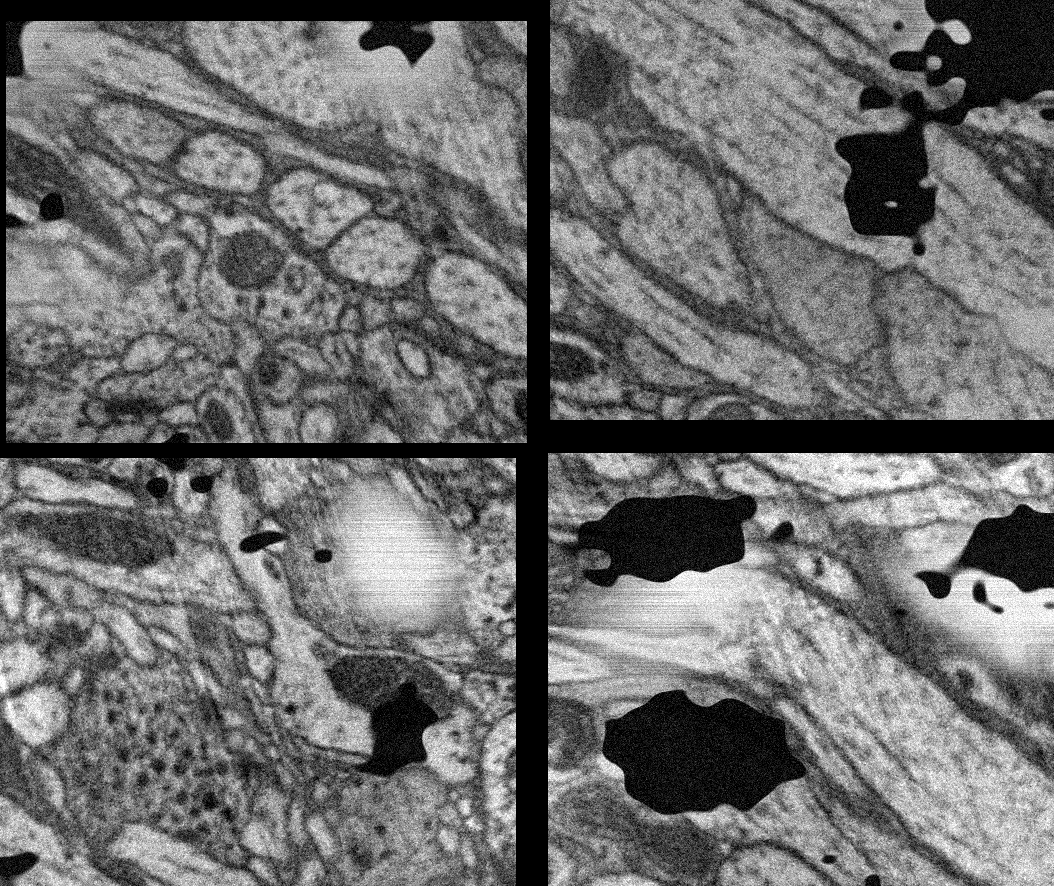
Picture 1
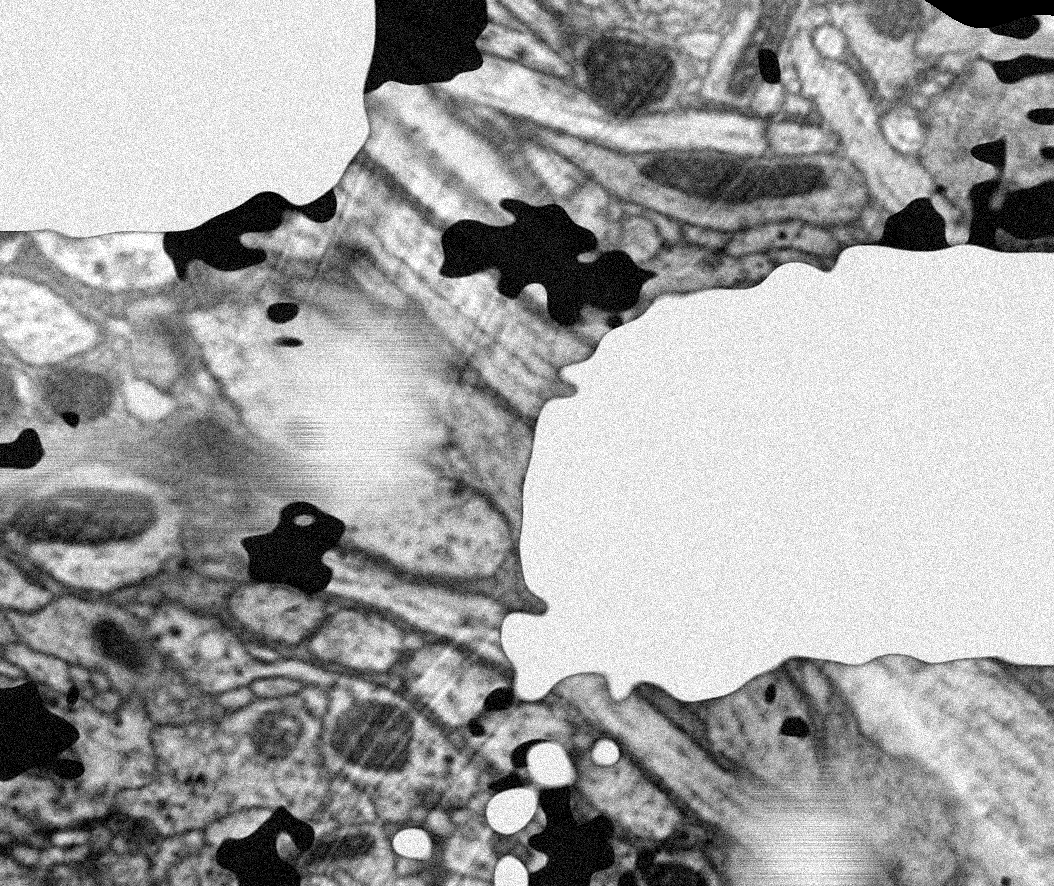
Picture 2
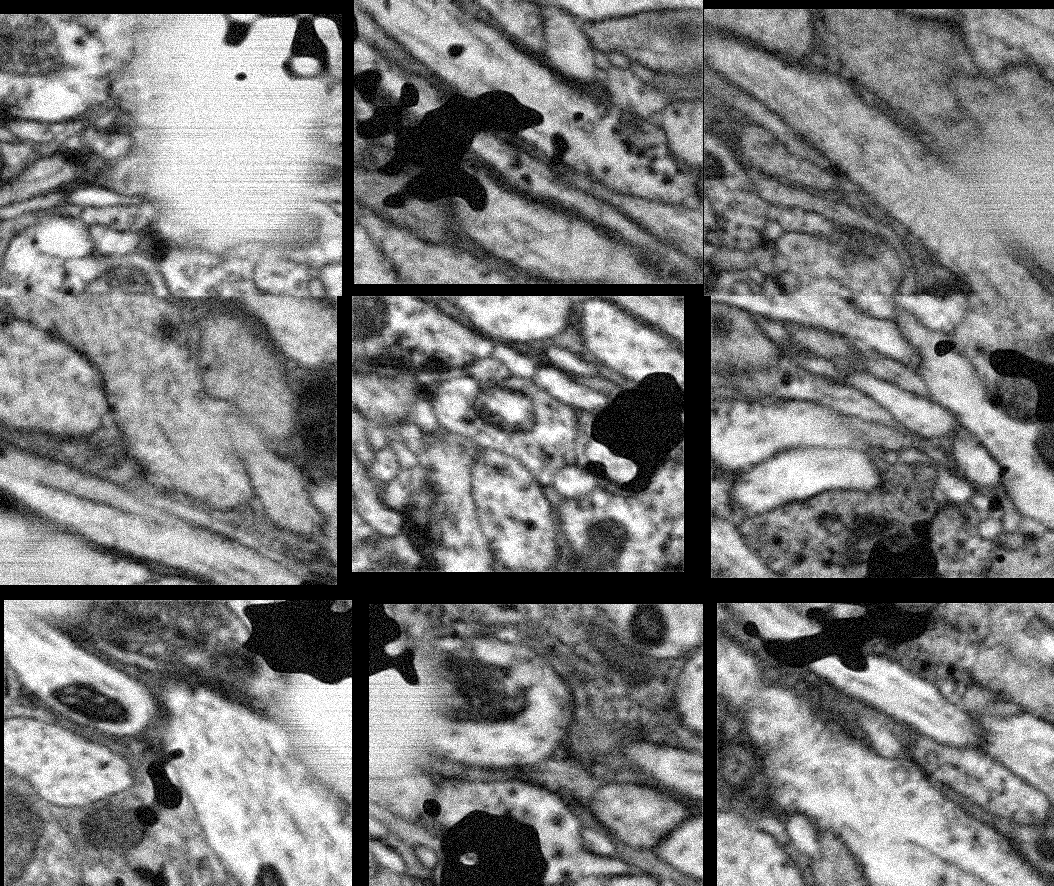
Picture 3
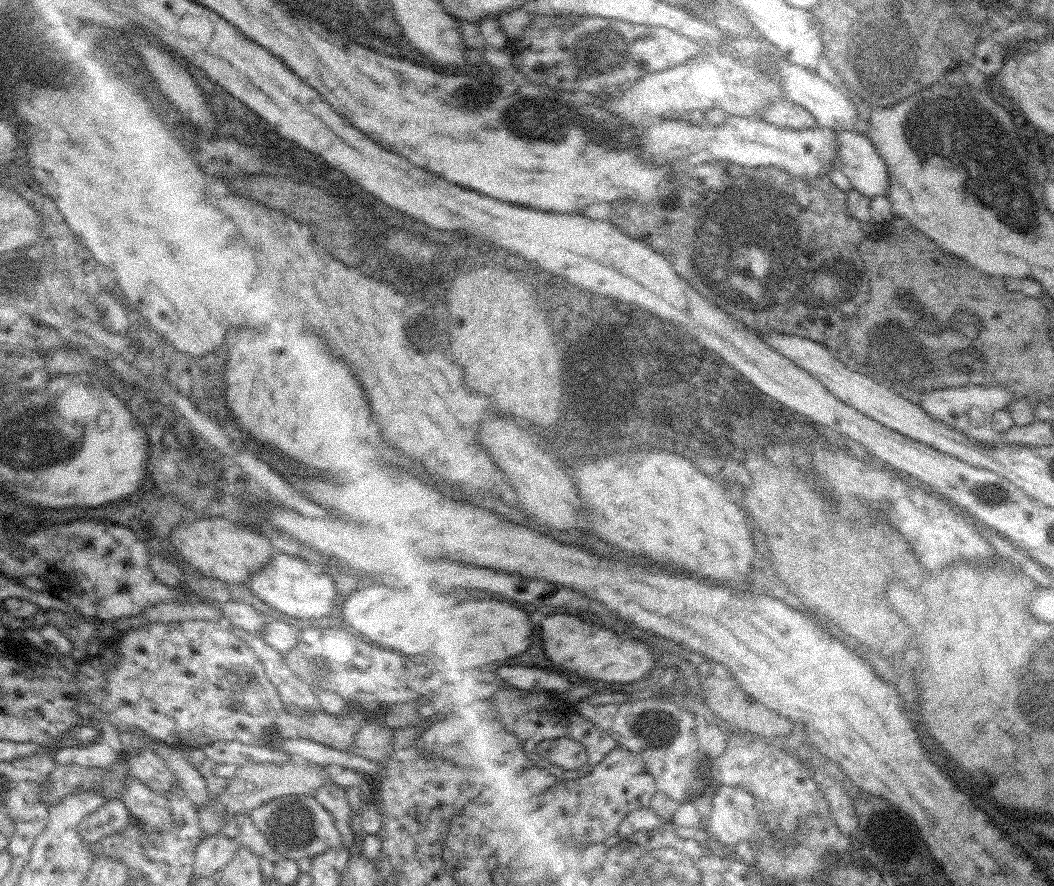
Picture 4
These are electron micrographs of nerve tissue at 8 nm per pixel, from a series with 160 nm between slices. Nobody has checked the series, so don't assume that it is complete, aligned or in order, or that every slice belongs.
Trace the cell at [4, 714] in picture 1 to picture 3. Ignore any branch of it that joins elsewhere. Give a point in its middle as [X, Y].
[794, 477]

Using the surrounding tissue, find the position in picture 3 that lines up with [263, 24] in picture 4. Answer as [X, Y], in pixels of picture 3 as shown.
[403, 24]

